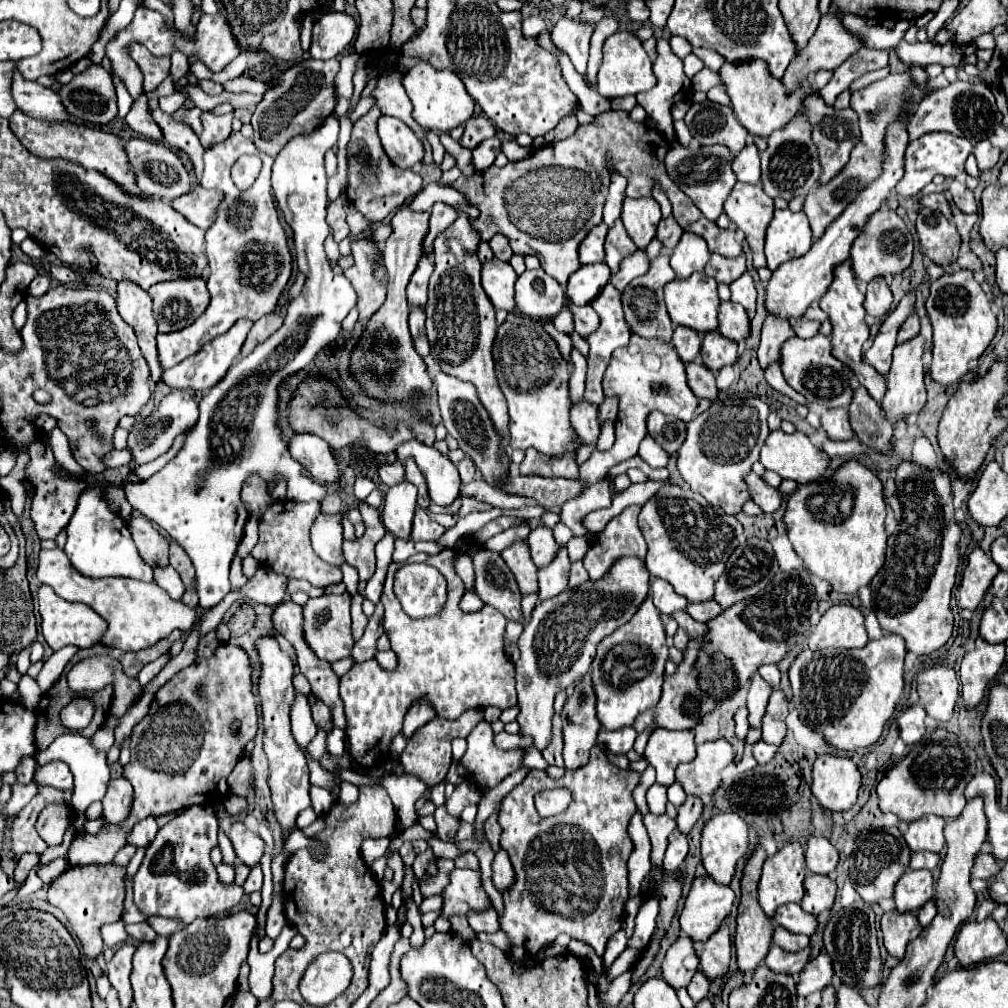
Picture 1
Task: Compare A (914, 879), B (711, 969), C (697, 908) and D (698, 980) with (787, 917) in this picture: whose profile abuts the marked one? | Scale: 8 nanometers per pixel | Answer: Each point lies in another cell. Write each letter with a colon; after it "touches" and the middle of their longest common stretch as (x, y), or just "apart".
A: apart
B: apart
C: apart
D: apart

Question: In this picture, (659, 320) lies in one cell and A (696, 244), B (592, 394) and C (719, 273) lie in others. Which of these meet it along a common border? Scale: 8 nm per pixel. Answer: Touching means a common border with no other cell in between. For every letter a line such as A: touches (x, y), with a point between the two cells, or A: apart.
A: touches (671, 266)
B: touches (624, 314)
C: apart

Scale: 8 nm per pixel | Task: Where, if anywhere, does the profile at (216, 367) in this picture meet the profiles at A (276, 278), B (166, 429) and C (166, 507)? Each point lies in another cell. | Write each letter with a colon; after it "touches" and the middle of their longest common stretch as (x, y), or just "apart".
A: touches (208, 342)
B: touches (184, 389)
C: touches (221, 377)

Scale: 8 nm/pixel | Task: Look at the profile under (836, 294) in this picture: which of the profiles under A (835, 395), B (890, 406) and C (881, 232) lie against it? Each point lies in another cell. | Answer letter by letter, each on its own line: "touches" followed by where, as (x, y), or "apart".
A: touches (833, 355)
B: touches (886, 389)
C: touches (852, 270)

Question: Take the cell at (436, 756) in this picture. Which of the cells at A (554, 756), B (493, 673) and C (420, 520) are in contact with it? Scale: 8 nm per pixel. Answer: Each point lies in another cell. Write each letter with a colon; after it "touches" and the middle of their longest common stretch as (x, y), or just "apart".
A: apart
B: touches (459, 715)
C: apart

